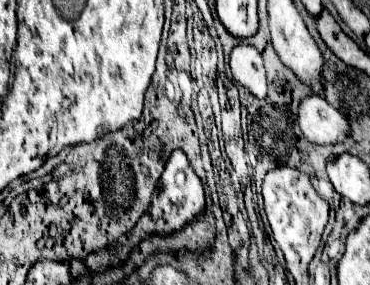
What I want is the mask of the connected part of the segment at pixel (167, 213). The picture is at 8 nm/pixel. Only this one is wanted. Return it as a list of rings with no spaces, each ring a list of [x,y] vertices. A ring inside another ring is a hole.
[[[177,149],[171,153],[171,157],[165,163],[165,171],[151,197],[151,207],[141,215],[137,225],[125,235],[125,245],[133,249],[147,233],[173,233],[181,229],[187,221],[191,221],[195,215],[199,215],[203,207],[205,207],[205,195],[203,195],[201,179],[191,169],[187,155],[181,149]]]

